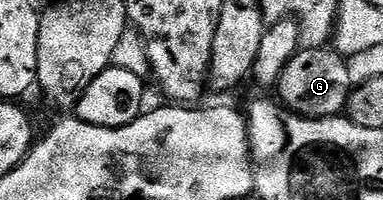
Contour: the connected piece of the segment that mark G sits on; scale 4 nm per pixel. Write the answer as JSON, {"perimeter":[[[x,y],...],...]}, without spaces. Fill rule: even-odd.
{"perimeter":[[[302,49],[288,61],[278,82],[276,95],[295,115],[329,119],[345,108],[351,90],[343,56],[333,49]]]}

